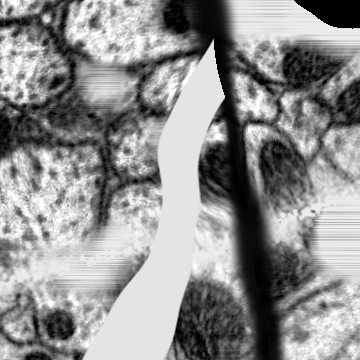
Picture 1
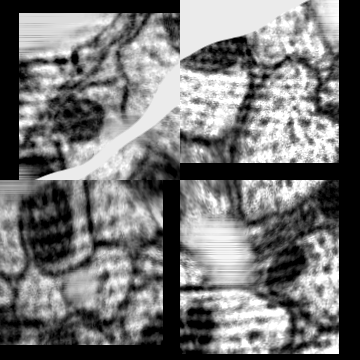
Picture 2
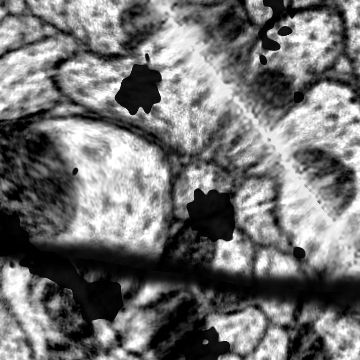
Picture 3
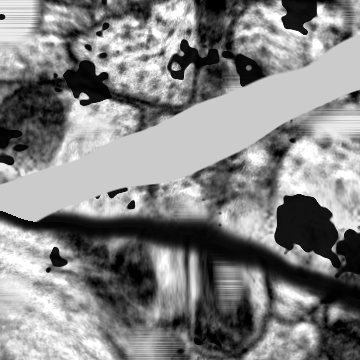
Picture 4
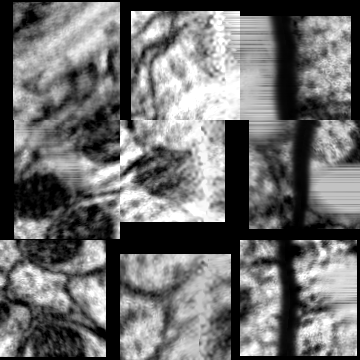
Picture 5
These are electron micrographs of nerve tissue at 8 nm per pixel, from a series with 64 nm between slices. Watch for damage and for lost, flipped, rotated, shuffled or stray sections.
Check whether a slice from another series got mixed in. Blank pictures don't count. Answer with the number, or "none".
none

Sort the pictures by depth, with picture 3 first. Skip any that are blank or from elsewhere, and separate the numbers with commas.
3, 2, 5, 1, 4

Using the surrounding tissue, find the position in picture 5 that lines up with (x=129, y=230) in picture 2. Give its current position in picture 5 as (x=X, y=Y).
(x=159, y=271)

